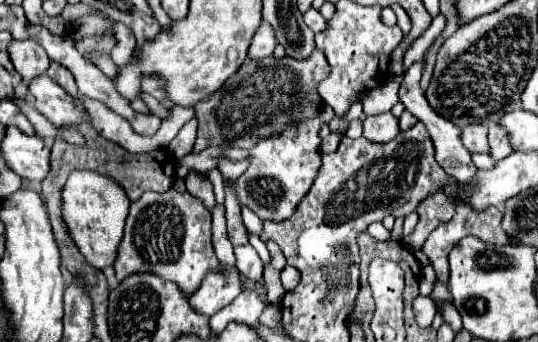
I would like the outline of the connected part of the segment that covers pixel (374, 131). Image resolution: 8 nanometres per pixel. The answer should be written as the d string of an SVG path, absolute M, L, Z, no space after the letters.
M390 111L376 117L366 117L362 135L372 143L388 143L398 135L398 119Z

